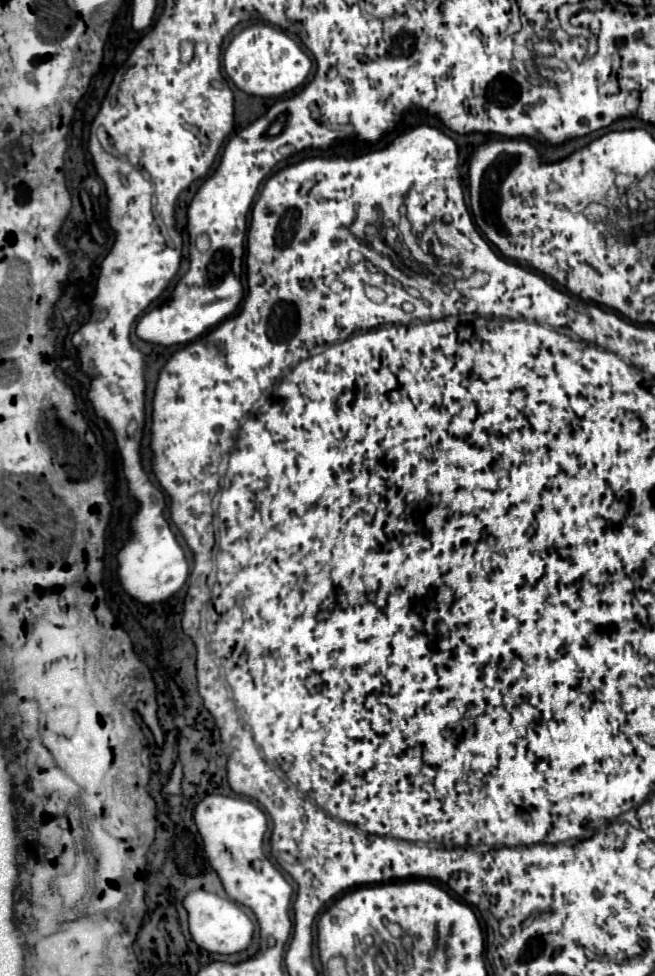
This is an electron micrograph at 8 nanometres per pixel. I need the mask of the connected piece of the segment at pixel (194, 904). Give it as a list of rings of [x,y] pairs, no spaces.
[[[196,890],[196,892],[190,892],[182,904],[188,910],[190,934],[202,950],[212,952],[212,954],[236,954],[236,952],[244,952],[250,946],[252,934],[254,934],[254,924],[240,910],[240,906],[236,902],[222,898],[218,894],[212,894],[212,892]]]

